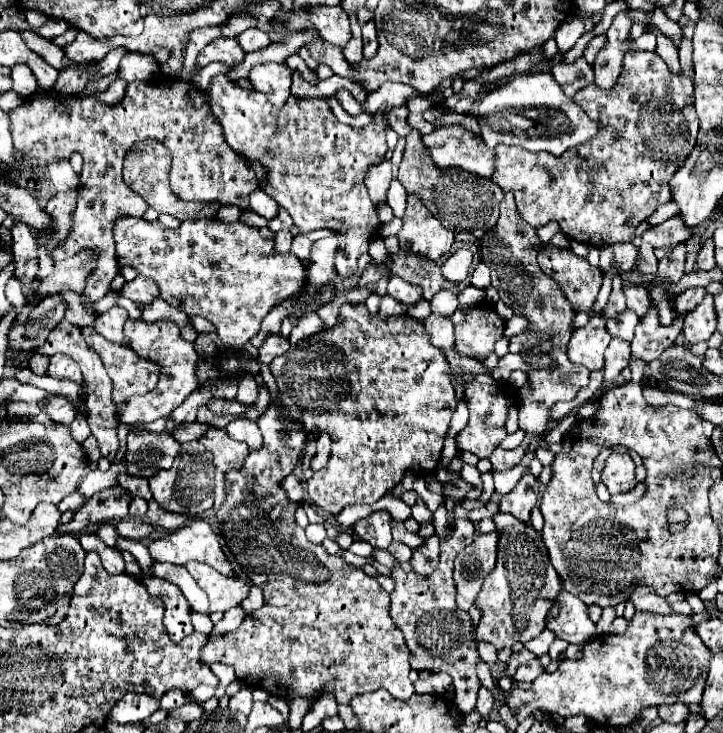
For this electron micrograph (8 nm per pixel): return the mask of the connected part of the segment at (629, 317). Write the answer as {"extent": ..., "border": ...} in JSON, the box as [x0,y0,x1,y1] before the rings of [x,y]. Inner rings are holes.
{"extent":[606,309,640,341],"border":[[[626,309],[626,311],[618,313],[614,319],[610,319],[606,323],[606,329],[612,337],[620,337],[620,339],[630,341],[634,337],[634,329],[638,323],[640,323],[640,317],[632,309]]]}

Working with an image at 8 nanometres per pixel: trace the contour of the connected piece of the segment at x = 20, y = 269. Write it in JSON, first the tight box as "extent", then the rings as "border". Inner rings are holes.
{"extent":[12,221,38,287],"border":[[[16,221],[16,227],[12,229],[12,253],[14,253],[14,275],[18,283],[24,287],[30,285],[32,279],[36,279],[38,273],[38,245],[32,229],[24,223]]]}

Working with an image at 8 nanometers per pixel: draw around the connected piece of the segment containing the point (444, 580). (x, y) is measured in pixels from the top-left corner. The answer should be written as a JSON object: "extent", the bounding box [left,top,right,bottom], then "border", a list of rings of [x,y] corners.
{"extent":[390,505,482,715],"border":[[[440,505],[434,511],[434,521],[432,521],[436,535],[440,537],[440,563],[436,571],[432,575],[418,575],[414,571],[406,573],[400,565],[392,569],[396,587],[390,593],[392,599],[390,615],[404,633],[406,645],[410,649],[410,665],[418,671],[426,669],[432,673],[438,671],[448,673],[456,687],[456,699],[454,699],[456,707],[458,711],[462,711],[462,715],[466,715],[474,709],[478,699],[478,689],[482,685],[476,675],[480,653],[478,653],[478,641],[474,635],[472,617],[468,615],[468,611],[458,611],[452,571],[458,551],[474,541],[474,525],[470,519],[462,519],[462,517],[454,517],[450,525],[446,515],[448,515],[446,505]]]}

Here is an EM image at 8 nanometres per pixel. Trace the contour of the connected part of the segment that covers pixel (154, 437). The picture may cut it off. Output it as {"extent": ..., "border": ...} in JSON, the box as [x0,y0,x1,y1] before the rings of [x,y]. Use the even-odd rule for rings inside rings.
{"extent":[126,431,180,477],"border":[[[134,431],[128,435],[126,463],[128,471],[138,477],[150,477],[158,469],[170,469],[180,443],[170,433]]]}

